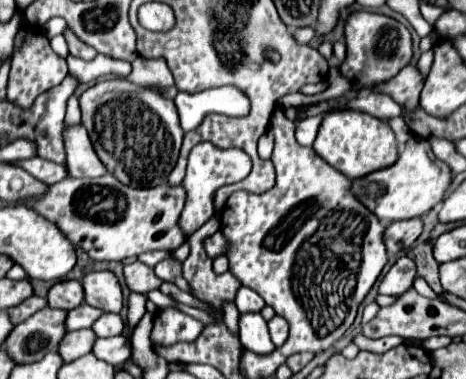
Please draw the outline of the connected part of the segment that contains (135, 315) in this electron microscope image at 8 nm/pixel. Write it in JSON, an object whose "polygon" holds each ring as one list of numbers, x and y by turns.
{"polygon":[[130,293,130,297,128,297,128,317,126,317,126,323,128,323,128,327,126,327,126,337,128,337,128,341,130,341,130,337,132,337,132,331,134,331,134,325,136,325,136,321,140,321,142,319,142,315,146,313,146,295,140,295,140,293]]}

